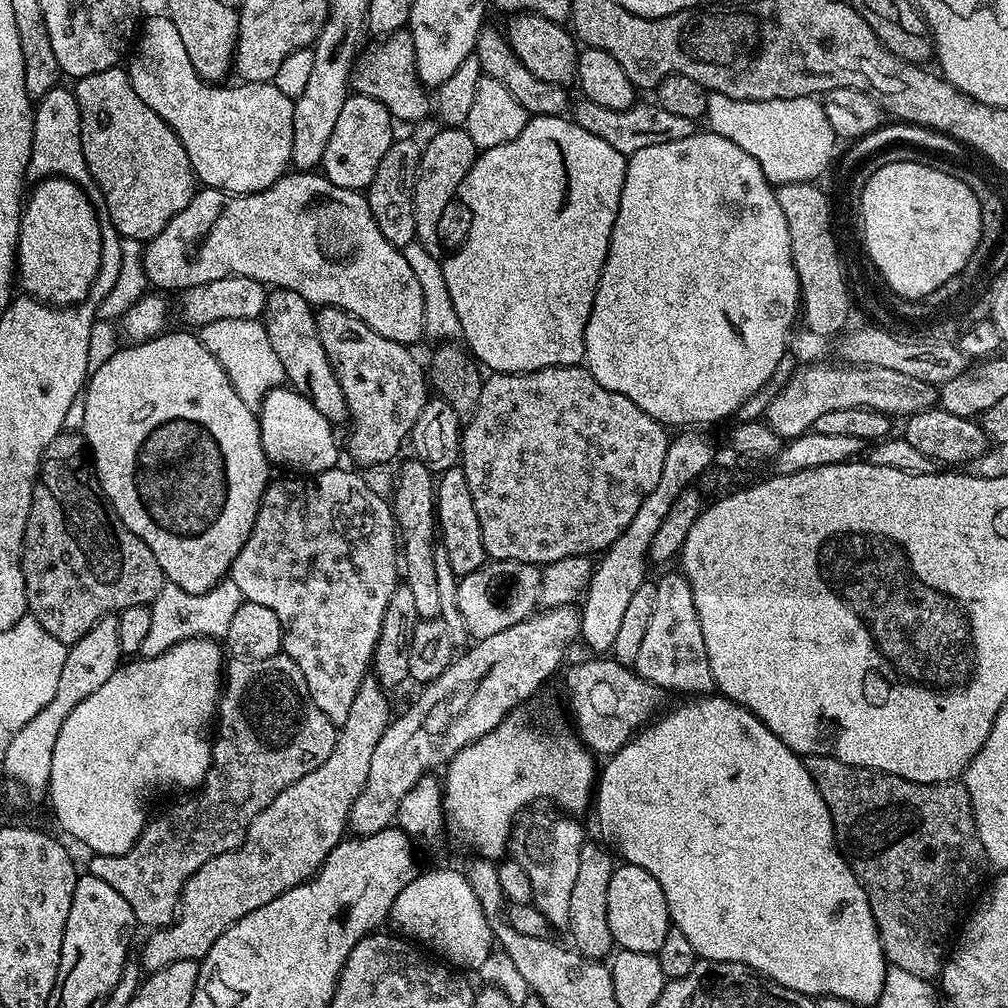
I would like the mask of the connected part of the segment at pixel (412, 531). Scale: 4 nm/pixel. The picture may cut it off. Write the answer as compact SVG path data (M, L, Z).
M409 458L396 472L396 490L390 498L397 533L402 537L402 568L408 572L420 572L407 581L414 590L414 603L421 620L435 620L442 610L442 598L438 595L438 582L432 575L435 546L438 542L436 523L436 485L434 474L425 464Z

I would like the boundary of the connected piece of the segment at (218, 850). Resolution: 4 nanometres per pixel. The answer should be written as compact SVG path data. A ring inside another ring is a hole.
M283 654L262 658L261 660L238 660L232 658L227 661L226 671L222 676L222 691L218 705L218 724L219 720L220 733L214 736L214 743L212 744L212 766L208 770L208 777L205 778L204 783L200 785L198 791L193 795L197 796L193 800L184 800L181 804L176 804L173 808L166 809L157 820L149 819L144 825L144 832L134 842L134 846L130 850L126 850L126 854L121 856L93 855L91 857L92 861L89 862L88 868L86 868L87 875L94 878L102 878L102 882L107 882L110 886L114 886L114 890L118 890L118 894L122 894L122 898L126 898L126 902L132 911L133 921L137 925L145 924L148 930L168 927L178 915L180 893L184 891L188 879L203 864L210 862L210 858L239 848L246 838L250 822L254 822L254 818L258 818L258 814L262 814L262 810L266 810L266 806L270 806L270 802L274 802L274 798L278 798L278 794L282 794L282 790L286 790L286 786L298 782L298 778L306 778L306 774L310 774L310 770L318 770L318 766L322 766L322 762L326 762L326 758L330 758L330 750L334 750L334 742L336 741L336 733L338 731L337 725L332 724L330 718L326 718L326 714L322 714L322 710L318 710L318 706L314 706L314 698L310 698L310 690L306 686L306 678L302 678L302 670L298 670L298 666L294 661L289 656Z

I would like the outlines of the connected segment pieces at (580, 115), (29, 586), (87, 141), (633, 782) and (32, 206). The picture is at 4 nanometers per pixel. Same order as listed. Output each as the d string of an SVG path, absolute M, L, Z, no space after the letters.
M580 98L570 108L570 119L582 130L594 134L594 138L602 138L609 146L614 146L625 158L633 156L638 150L646 150L646 146L658 146L662 142L678 142L678 138L686 138L697 132L697 125L690 118L682 118L678 114L670 114L670 110L662 110L655 102L643 104L637 102L626 110L610 110L606 106L598 106L598 102Z
M61 431L60 435L54 437L50 442L50 446L46 446L43 456L40 457L40 469L36 472L36 484L32 487L30 514L24 531L24 545L20 555L20 565L22 566L22 578L26 586L28 612L41 624L47 634L52 634L58 642L71 646L76 644L78 638L82 638L82 634L86 634L92 629L103 616L118 614L130 606L152 605L155 599L158 598L158 594L162 592L166 577L162 566L158 566L158 558L154 558L153 552L150 551L150 546L146 546L146 542L142 542L142 538L138 538L138 534L134 534L126 527L122 522L122 518L118 518L118 514L109 504L107 496L104 495L103 490L100 488L100 479L96 476L96 470L89 453L86 451L86 441L83 435L79 431L68 431Z
M123 67L98 70L98 74L75 81L74 91L82 126L82 154L98 190L102 190L102 198L106 198L106 210L110 210L121 237L147 242L166 227L174 214L186 210L196 195L198 181L191 160L175 130L138 98Z
M704 694L699 698L685 700L688 701L678 705L673 712L666 713L664 717L661 715L655 722L641 728L626 746L622 746L622 750L607 757L605 764L608 765L605 768L603 765L594 788L594 812L596 808L596 820L600 823L601 834L605 836L603 839L609 845L616 844L615 851L620 851L627 863L642 866L642 870L658 878L658 886L662 886L666 894L669 921L675 928L682 930L686 938L690 938L690 946L694 946L699 959L729 960L735 964L744 964L771 983L781 984L783 988L800 992L804 996L837 996L857 1006L875 1005L882 994L884 979L890 967L884 958L880 927L876 925L870 910L868 891L860 885L852 865L836 843L830 810L826 802L822 802L822 794L818 794L818 786L814 786L814 778L810 778L803 759L787 748L753 712L742 705L719 694Z
M49 176L45 177L41 181L35 183L36 187L33 192L29 193L27 200L25 201L21 219L20 219L20 232L19 242L17 244L17 271L18 280L20 280L24 286L23 291L28 293L35 299L40 299L45 303L49 303L55 307L73 307L79 303L83 303L87 299L89 290L92 288L94 278L97 276L97 272L100 269L101 264L101 228L98 226L97 216L93 212L92 203L86 198L85 192L72 180L68 180L63 176Z

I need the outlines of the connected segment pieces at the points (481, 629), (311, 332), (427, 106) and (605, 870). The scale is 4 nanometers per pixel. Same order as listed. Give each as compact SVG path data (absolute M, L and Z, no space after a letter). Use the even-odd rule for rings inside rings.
M489 559L478 570L459 577L456 597L465 633L473 641L485 640L490 634L502 634L502 630L528 619L538 608L541 575L541 569L534 564Z
M278 288L268 292L268 301L264 307L262 317L264 329L268 332L268 341L276 355L276 363L279 371L283 372L284 379L296 391L303 394L327 420L339 422L345 419L346 409L344 406L344 395L342 394L342 386L338 386L334 370L330 366L330 358L326 354L326 350L322 350L322 338L318 338L318 326L316 325L316 312L313 305L309 304L306 298L302 298L302 294L294 294L294 290L286 290Z
M401 30L383 37L368 53L355 61L350 81L359 95L369 96L388 107L393 121L424 120L434 108L434 100L416 76L416 55L411 32Z
M586 842L578 854L578 879L575 880L574 890L570 893L570 914L566 932L567 935L572 935L570 944L577 952L589 956L592 960L603 961L614 948L610 934L610 914L606 914L606 893L610 891L614 863L612 864L613 853L603 843L600 844Z

